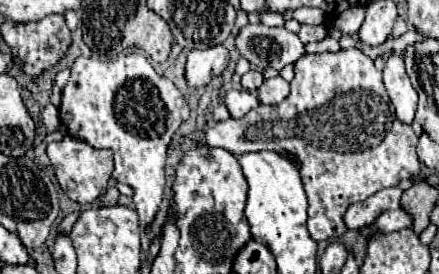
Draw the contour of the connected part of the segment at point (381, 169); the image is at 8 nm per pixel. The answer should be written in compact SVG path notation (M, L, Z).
M359 49L305 55L303 59L299 59L299 63L295 63L291 93L283 103L279 103L277 107L259 105L241 119L229 117L225 121L219 121L215 127L209 127L205 131L205 145L227 149L233 155L267 149L275 153L285 153L289 159L295 159L309 199L307 229L311 239L317 243L335 241L347 231L343 215L349 205L365 201L379 189L397 185L403 177L415 179L421 169L419 157L415 153L417 135L413 133L411 125L397 119L393 109L389 123L389 95L383 87L381 71L377 71L373 59L363 55Z

